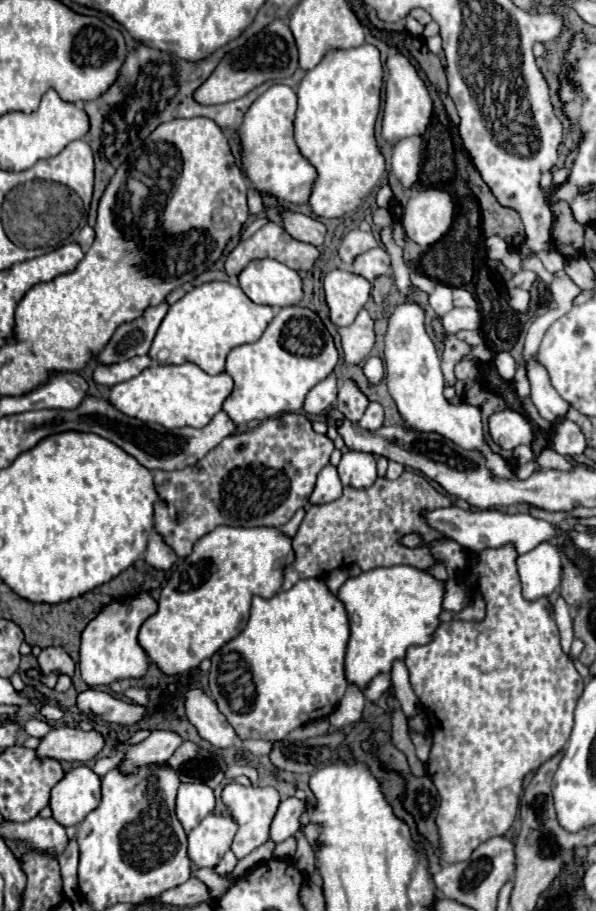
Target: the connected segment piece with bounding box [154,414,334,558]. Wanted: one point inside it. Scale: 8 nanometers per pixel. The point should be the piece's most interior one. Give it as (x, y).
(259, 478)

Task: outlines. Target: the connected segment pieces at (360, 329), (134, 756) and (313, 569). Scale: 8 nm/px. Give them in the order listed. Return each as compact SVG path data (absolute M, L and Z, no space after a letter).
M362 310L354 324L338 328L338 334L342 338L344 360L348 364L360 364L374 346L374 320L366 310Z
M154 730L142 744L138 746L124 746L120 744L118 750L126 750L126 756L122 760L122 770L124 772L134 772L140 766L146 764L166 764L174 750L182 744L184 740L176 732L166 732L166 730Z
M404 470L394 482L388 478L378 478L368 488L344 486L344 492L338 500L312 506L306 512L296 536L292 538L294 562L284 568L282 590L292 588L294 582L302 578L326 578L328 572L344 566L344 558L346 564L356 562L362 570L396 564L408 564L414 568L432 566L434 558L430 556L428 548L404 548L398 544L398 538L406 532L420 532L426 540L444 538L420 516L422 508L432 510L442 506L450 506L450 500L436 492L424 476L412 470Z

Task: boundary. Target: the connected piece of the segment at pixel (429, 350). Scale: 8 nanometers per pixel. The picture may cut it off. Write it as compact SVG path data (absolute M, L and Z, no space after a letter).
M414 300L402 302L390 316L388 330L386 330L386 352L384 352L383 359L388 390L398 406L398 412L402 416L406 430L436 432L436 434L452 440L454 444L460 444L462 448L480 452L488 460L488 468L492 468L492 472L496 476L500 476L500 478L516 476L514 470L508 468L508 464L498 454L490 452L488 444L484 442L480 410L466 402L452 404L448 398L444 398L444 394L442 394L444 376L440 370L440 358L436 354L434 342L430 340L430 336L424 328L424 310Z

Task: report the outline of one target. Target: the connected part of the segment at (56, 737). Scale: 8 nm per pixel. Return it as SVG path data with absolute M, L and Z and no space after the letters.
M52 728L36 748L40 758L68 760L68 762L88 762L104 748L104 736L98 730L82 728Z

